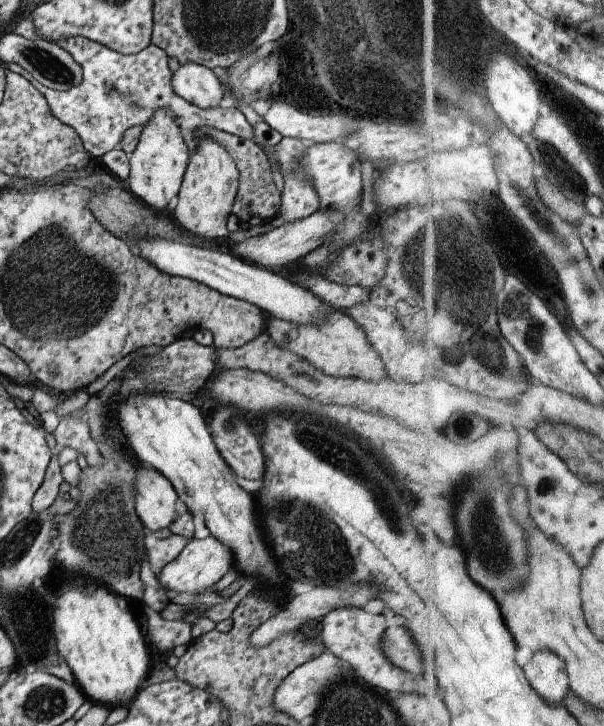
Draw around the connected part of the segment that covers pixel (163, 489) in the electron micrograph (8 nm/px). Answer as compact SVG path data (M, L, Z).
M138 468L135 487L135 511L152 532L169 528L181 506L172 483L155 468Z

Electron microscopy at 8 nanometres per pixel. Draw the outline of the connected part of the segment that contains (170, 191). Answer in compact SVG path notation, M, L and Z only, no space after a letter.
M172 111L154 112L153 118L143 126L138 144L129 157L129 191L158 212L165 211L170 200L178 194L189 163L190 154L180 129Z

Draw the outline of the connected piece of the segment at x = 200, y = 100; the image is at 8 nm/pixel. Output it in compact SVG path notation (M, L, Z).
M186 62L173 72L173 91L190 104L203 109L219 106L226 92L211 68L195 62Z

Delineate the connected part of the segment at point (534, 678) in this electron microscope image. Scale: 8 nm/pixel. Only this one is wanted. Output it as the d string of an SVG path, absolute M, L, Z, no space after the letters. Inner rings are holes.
M556 651L535 652L525 669L532 684L552 702L564 703L572 692L569 664Z

